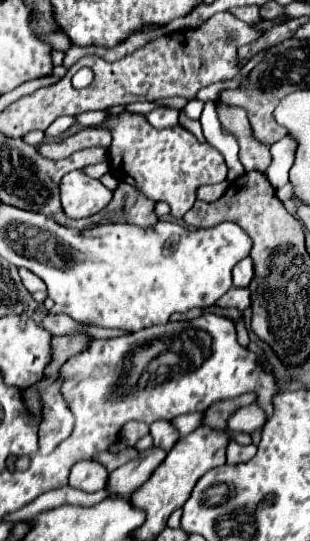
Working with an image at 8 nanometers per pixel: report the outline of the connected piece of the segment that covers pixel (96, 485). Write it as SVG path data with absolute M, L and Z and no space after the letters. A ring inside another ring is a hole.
M84 460L72 468L70 486L84 492L96 492L104 488L106 478L108 478L108 470L100 462Z

